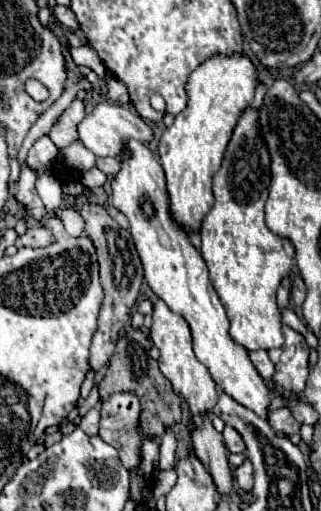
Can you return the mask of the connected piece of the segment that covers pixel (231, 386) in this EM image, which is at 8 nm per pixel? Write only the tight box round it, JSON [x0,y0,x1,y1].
[111,139,271,419]

